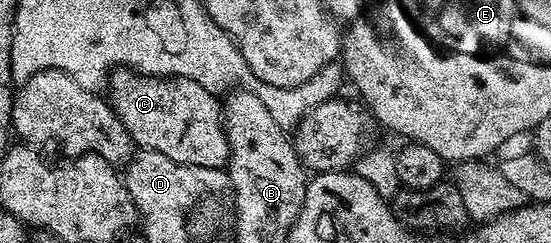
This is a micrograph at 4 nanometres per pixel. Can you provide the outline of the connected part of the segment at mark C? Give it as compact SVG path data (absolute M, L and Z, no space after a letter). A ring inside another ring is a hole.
M117 68L109 75L106 81L106 96L110 101L112 109L116 111L116 116L122 122L122 126L127 130L132 138L133 145L139 146L141 149L149 152L157 152L158 154L166 154L166 158L170 158L174 162L182 162L186 166L206 166L207 168L224 168L228 163L228 143L224 134L224 125L222 123L222 104L213 93L207 92L202 86L198 86L198 82L187 80L181 76L146 76L139 72L134 72L127 68Z

